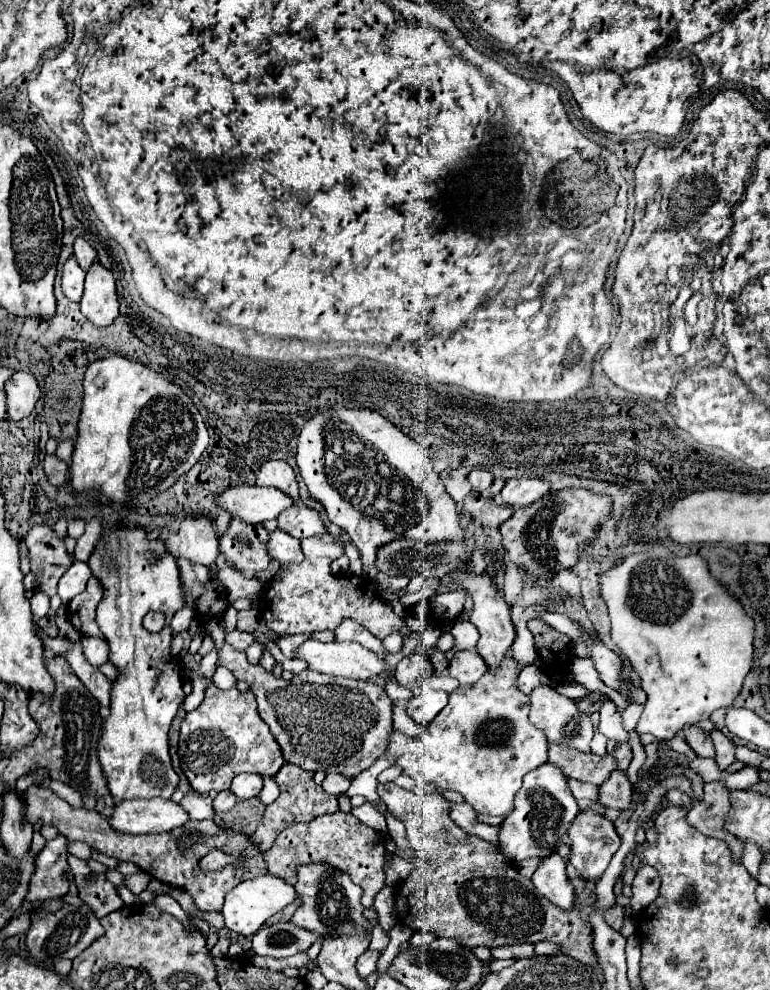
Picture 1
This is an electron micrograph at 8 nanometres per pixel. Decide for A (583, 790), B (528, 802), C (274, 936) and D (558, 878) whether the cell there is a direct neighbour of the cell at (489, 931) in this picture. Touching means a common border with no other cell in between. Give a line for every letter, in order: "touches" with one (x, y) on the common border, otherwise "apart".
A: apart
B: touches (506, 856)
C: apart
D: touches (547, 898)

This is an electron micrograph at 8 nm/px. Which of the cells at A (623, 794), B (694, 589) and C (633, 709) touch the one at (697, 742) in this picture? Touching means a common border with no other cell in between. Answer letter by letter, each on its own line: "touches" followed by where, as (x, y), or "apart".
A: apart
B: touches (688, 725)
C: apart

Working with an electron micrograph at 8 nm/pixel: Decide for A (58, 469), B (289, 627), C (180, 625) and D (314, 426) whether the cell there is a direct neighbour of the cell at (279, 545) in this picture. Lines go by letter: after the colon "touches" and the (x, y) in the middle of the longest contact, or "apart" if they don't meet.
A: apart
B: touches (301, 560)
C: apart
D: apart

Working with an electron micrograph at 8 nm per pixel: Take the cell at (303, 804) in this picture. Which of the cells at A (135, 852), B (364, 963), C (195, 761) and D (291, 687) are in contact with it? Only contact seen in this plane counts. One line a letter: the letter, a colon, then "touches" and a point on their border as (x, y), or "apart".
A: touches (250, 843)
B: apart
C: touches (279, 768)
D: touches (300, 766)

